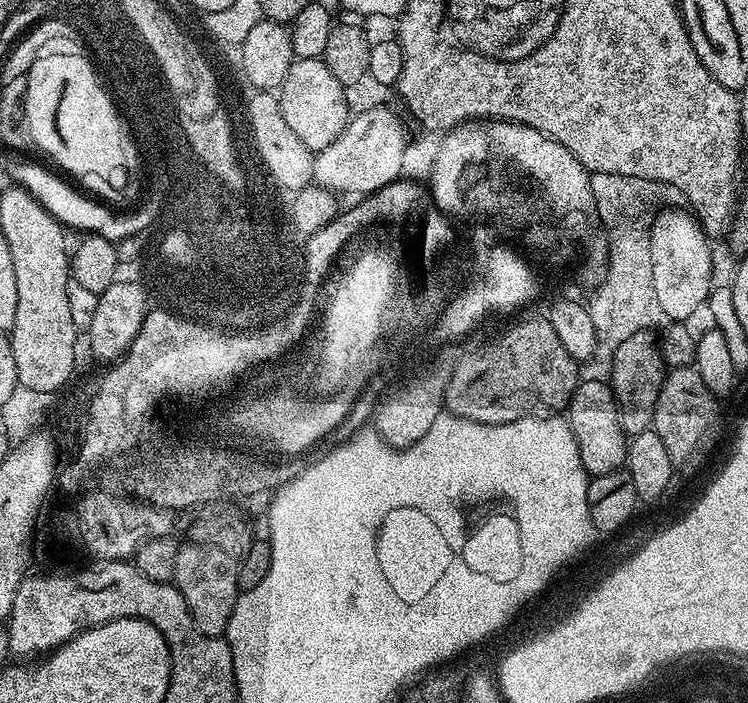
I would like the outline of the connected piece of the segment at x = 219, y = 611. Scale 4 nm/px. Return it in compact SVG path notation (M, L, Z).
M202 543L188 545L180 555L178 563L180 585L176 587L182 598L188 603L192 622L199 632L206 636L223 637L228 631L231 614L228 607L234 610L232 602L234 592L234 562L228 556L220 554L220 550L200 550Z

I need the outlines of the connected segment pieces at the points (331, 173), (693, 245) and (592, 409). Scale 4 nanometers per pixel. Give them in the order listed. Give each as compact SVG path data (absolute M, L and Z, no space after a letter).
M381 106L353 115L336 140L315 153L312 179L317 185L333 194L353 192L353 197L363 198L401 179L408 132L399 114L389 108Z
M676 208L669 212L657 211L646 237L654 294L665 317L672 322L682 322L698 306L705 304L714 285L712 252L704 245L704 229L691 211L683 211L679 212Z
M581 379L568 403L566 419L576 439L581 469L587 472L589 477L619 472L625 467L629 437L625 436L622 430L611 383Z

